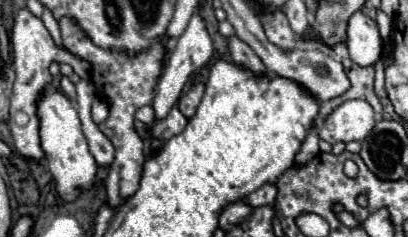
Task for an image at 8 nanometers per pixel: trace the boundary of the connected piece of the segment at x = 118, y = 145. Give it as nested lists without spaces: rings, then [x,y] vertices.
[[[70,18],[60,20],[60,30],[62,30],[64,48],[92,64],[92,76],[96,76],[96,78],[92,78],[94,86],[98,88],[98,92],[102,96],[106,96],[106,100],[110,104],[110,116],[104,124],[100,124],[100,130],[106,134],[106,138],[116,148],[116,160],[110,166],[108,178],[106,178],[108,204],[114,208],[138,190],[142,164],[144,164],[146,156],[142,152],[142,140],[134,130],[134,114],[138,108],[152,104],[154,86],[156,86],[156,82],[162,74],[162,66],[164,66],[164,38],[160,42],[152,44],[146,52],[136,54],[136,56],[128,56],[126,52],[120,52],[120,50],[98,48]]]

